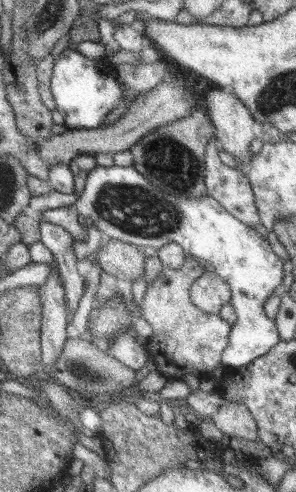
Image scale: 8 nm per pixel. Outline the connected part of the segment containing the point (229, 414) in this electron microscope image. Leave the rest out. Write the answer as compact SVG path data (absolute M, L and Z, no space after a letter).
M225 402L223 406L219 406L212 419L216 428L226 436L259 440L257 422L243 402Z

